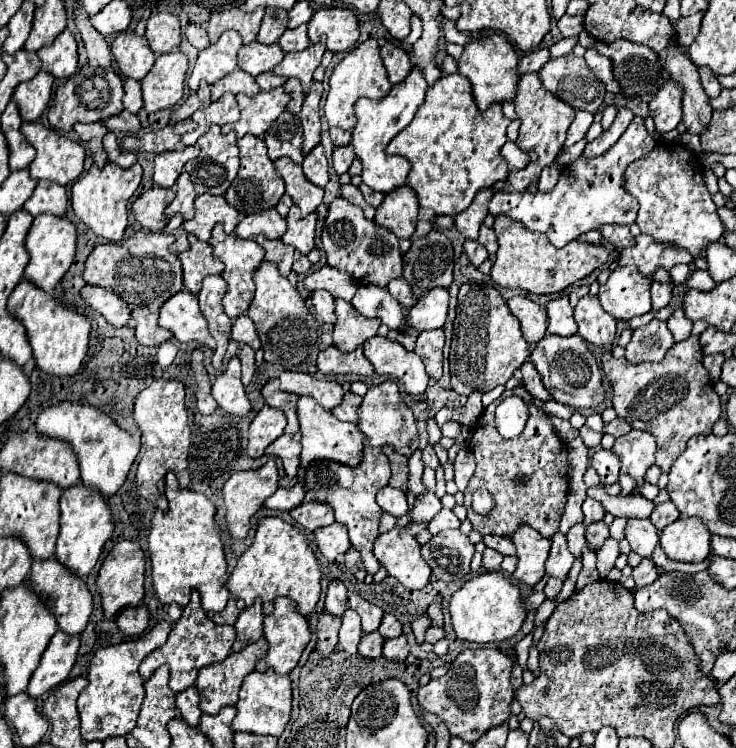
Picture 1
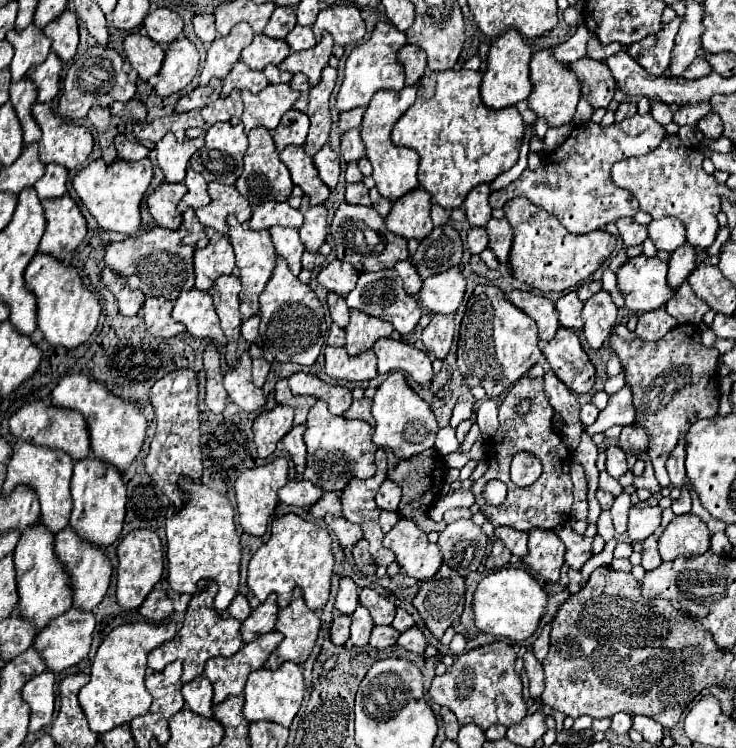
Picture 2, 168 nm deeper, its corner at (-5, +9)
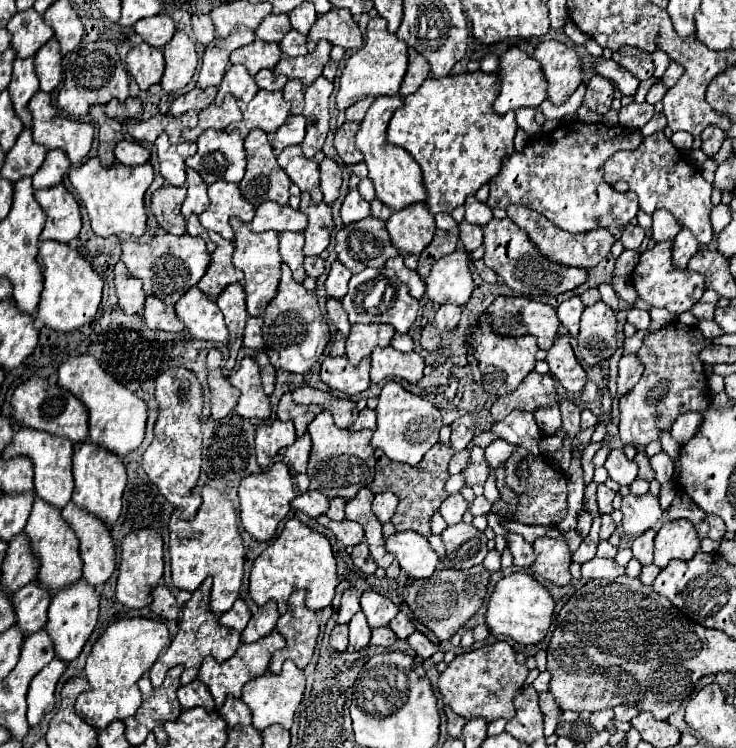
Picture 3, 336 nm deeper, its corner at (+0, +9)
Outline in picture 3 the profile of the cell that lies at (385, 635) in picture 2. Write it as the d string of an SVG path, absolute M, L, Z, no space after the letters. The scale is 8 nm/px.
M382 626L382 628L372 628L372 640L370 640L370 644L388 648L388 646L392 646L394 642L396 642L396 634L392 632L392 628L388 628L388 626Z

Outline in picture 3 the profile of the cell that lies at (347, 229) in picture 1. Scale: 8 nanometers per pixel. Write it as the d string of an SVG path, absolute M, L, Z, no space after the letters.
M370 216L352 226L344 226L336 234L336 254L338 260L356 274L364 268L384 266L398 250L392 246L384 222Z

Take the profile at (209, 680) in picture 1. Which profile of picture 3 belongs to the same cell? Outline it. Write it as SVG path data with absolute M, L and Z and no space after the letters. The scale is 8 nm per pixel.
M274 630L272 634L260 638L260 640L252 642L252 644L242 644L242 646L238 648L238 652L236 652L230 660L226 660L226 662L216 662L212 656L208 656L208 658L202 662L202 666L200 666L198 680L208 686L210 694L212 694L212 698L214 698L214 702L216 702L216 710L222 708L222 704L224 704L224 700L226 700L228 694L234 694L236 698L240 698L242 686L244 686L246 682L262 676L262 674L268 670L268 664L270 664L272 654L274 654L276 650L282 650L284 646L286 646L286 640L282 638L282 634L280 634L278 630Z

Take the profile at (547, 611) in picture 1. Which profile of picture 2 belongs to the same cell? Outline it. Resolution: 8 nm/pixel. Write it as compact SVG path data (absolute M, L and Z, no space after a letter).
M601 512L599 520L597 520L597 534L603 536L605 542L609 542L609 540L615 536L613 522L611 522L611 514L609 514L609 512Z

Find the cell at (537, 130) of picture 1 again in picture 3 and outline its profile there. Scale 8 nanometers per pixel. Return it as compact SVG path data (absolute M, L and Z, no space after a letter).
M550 40L550 42L538 44L532 56L542 64L544 76L548 80L548 100L554 102L554 104L562 104L566 98L570 98L570 94L582 82L582 62L580 62L580 56L576 54L576 50L566 46L566 44L562 44L562 42Z

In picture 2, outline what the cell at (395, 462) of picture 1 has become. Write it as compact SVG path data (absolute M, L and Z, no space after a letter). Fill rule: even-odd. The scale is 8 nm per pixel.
M387 450L387 462L389 462L389 472L387 476L397 482L403 490L403 498L401 498L401 504L399 504L399 516L401 518L413 518L419 528L423 528L425 532L431 532L433 528L433 520L427 518L427 510L429 506L435 502L435 498L439 496L439 490L443 486L443 468L445 468L445 462L443 458L433 450L425 450L423 454L417 454L415 458L409 458L409 460L401 460L401 458L395 458L391 454L391 450ZM435 488L435 492L431 492Z

